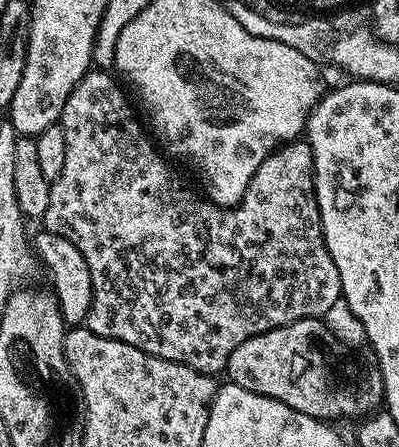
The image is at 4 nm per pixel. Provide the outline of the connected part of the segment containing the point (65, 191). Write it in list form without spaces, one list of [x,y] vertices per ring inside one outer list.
[[[101,68],[90,69],[89,73],[83,76],[83,80],[75,84],[71,96],[67,96],[67,104],[63,108],[60,121],[63,136],[67,136],[67,157],[63,164],[63,172],[59,172],[59,176],[49,187],[51,200],[47,203],[47,212],[43,219],[44,229],[63,236],[63,240],[71,240],[71,244],[75,244],[75,248],[83,252],[83,260],[87,260],[93,295],[84,325],[99,336],[107,336],[123,344],[131,344],[131,348],[139,348],[156,358],[178,362],[204,374],[217,376],[220,375],[220,370],[222,373],[228,367],[231,352],[235,352],[235,348],[239,348],[243,340],[251,340],[251,336],[304,318],[321,318],[325,315],[331,304],[342,297],[341,281],[339,268],[335,268],[335,260],[331,260],[331,252],[327,252],[327,244],[323,240],[317,198],[313,194],[313,157],[309,143],[304,140],[294,140],[277,147],[267,156],[267,160],[263,160],[263,164],[259,164],[255,176],[251,176],[251,184],[247,192],[243,192],[237,206],[228,208],[217,206],[196,189],[193,191],[191,187],[181,183],[180,176],[165,163],[166,155],[155,145],[142,119],[140,117],[137,119],[133,115],[133,106],[129,103],[128,96],[121,91],[122,83],[112,73],[110,74]]]

